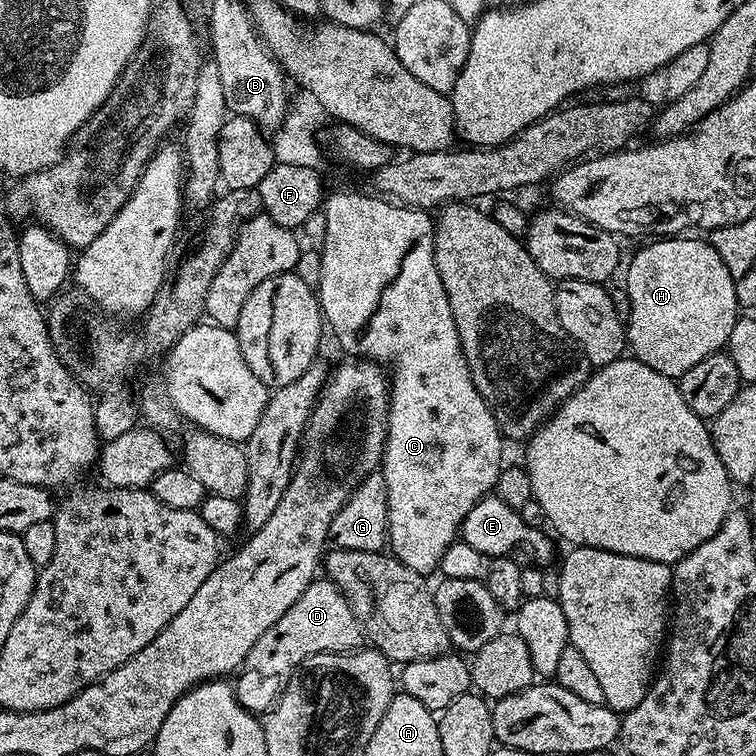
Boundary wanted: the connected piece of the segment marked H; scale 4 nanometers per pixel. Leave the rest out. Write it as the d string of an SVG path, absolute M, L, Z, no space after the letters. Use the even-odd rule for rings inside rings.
M656 238L648 244L628 264L628 281L626 287L630 294L630 318L626 321L626 344L631 355L641 360L650 370L658 370L658 374L679 378L702 362L702 358L710 358L715 352L721 351L727 345L730 338L730 330L734 330L734 322L738 318L738 305L736 303L736 291L734 290L734 278L730 278L730 270L726 270L726 262L718 258L718 250L714 250L707 239L704 240L680 240L684 238Z

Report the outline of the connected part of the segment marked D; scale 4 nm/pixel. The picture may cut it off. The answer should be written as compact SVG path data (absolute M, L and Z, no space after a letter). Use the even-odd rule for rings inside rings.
M317 578L302 598L298 598L298 602L294 602L294 606L290 606L290 610L258 638L258 642L254 642L250 654L246 654L238 672L240 681L234 684L238 702L248 712L267 714L280 701L284 688L306 657L323 652L351 652L359 649L361 644L360 624L346 598L331 580Z

